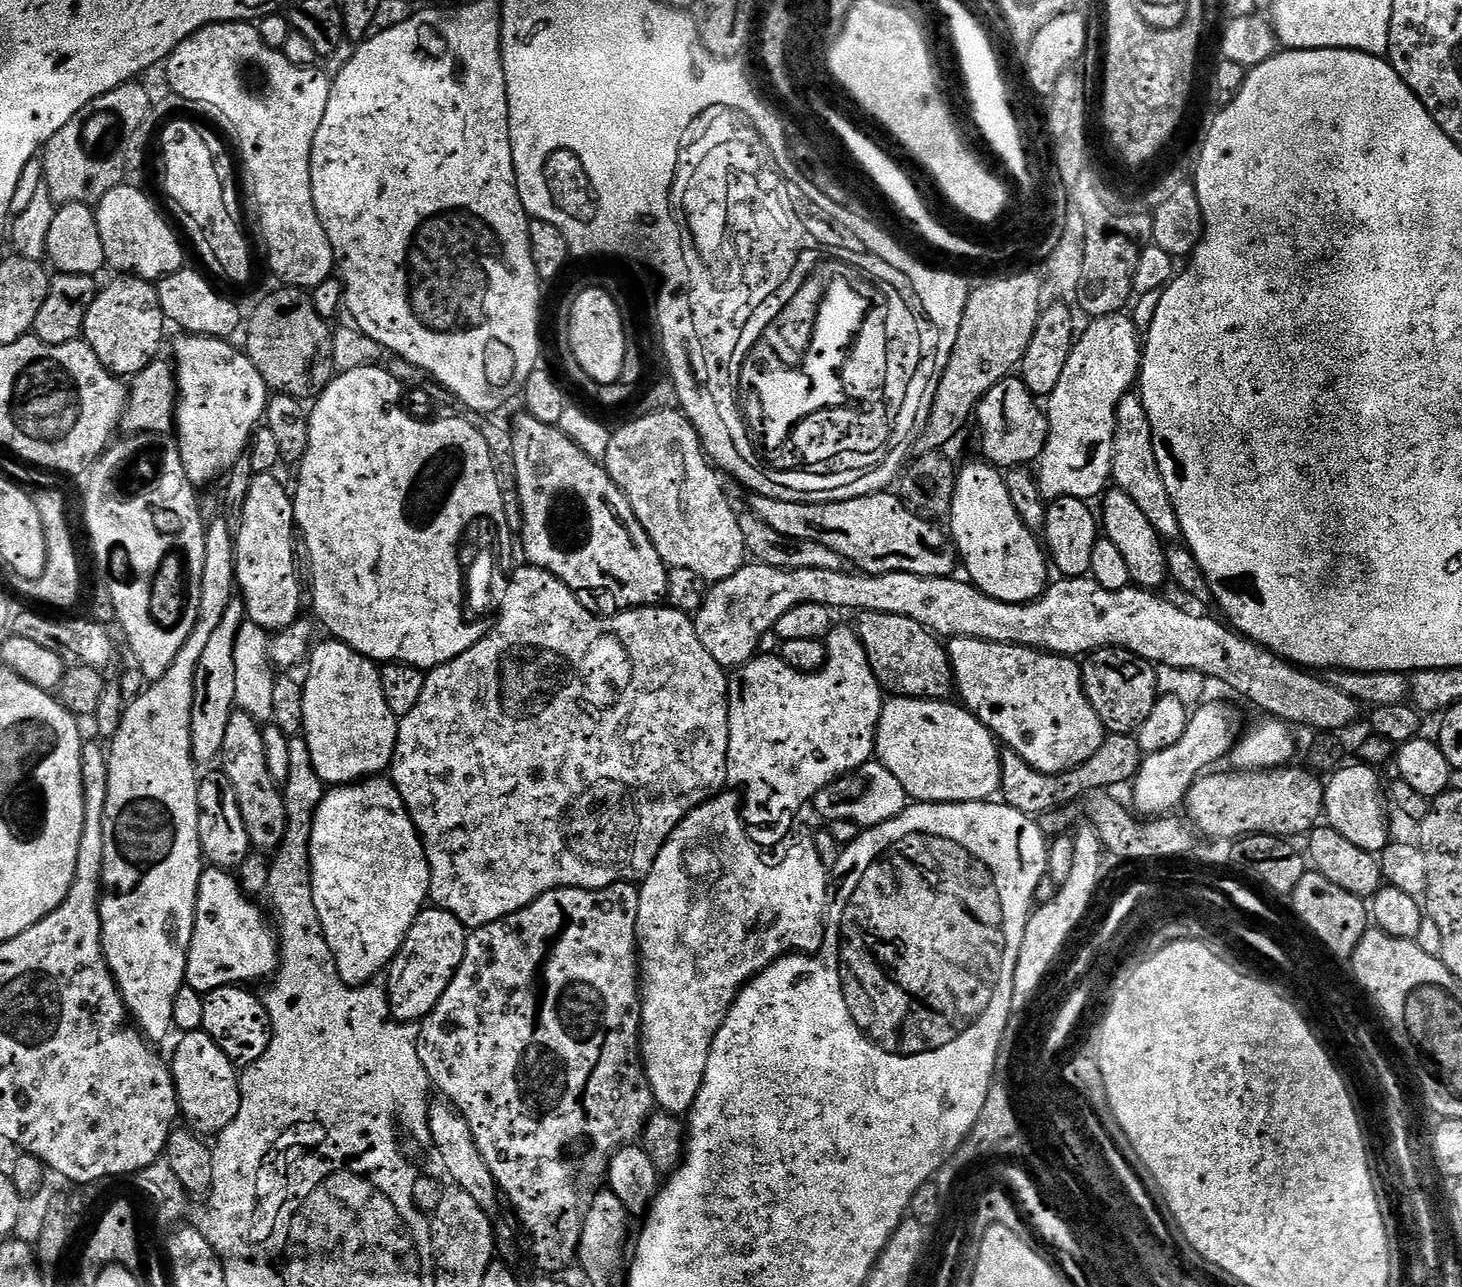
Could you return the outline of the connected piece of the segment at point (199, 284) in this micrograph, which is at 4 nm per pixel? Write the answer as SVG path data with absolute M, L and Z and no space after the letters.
M185 266L179 272L171 272L156 284L158 302L164 311L165 321L169 325L177 324L184 334L193 336L219 336L232 338L236 331L241 331L242 316L232 300L227 300L206 277L195 272L191 266Z

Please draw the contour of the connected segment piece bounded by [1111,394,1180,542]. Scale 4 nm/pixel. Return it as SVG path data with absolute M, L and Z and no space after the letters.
M1128 394L1117 410L1116 448L1113 450L1111 479L1115 487L1121 488L1126 494L1130 494L1130 498L1134 498L1134 502L1138 502L1138 510L1146 514L1150 526L1154 526L1154 530L1158 530L1158 534L1165 541L1172 542L1180 536L1180 523L1176 517L1174 502L1166 490L1162 470L1158 470L1150 418L1138 394Z

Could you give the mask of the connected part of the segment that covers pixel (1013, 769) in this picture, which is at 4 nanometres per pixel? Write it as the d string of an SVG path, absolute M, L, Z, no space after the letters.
M1109 733L1094 757L1070 771L1046 775L1030 767L1016 751L1006 748L1000 755L1002 766L1000 794L1003 803L1011 808L1022 810L1031 816L1041 816L1056 808L1067 807L1092 791L1108 790L1126 782L1131 783L1143 769L1143 757L1141 744L1137 742L1135 735Z

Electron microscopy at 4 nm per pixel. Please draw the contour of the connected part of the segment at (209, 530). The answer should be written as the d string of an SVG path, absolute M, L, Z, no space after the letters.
M227 519L216 520L207 525L204 537L206 538L206 566L202 570L202 606L198 614L198 622L186 638L186 646L178 650L178 658L157 680L151 681L144 693L134 701L131 701L124 709L124 717L120 719L120 725L116 735L111 737L112 748L107 749L108 754L108 789L106 790L106 818L104 819L104 837L106 838L106 850L104 851L104 882L102 885L102 895L100 898L100 941L104 947L104 957L108 963L108 969L112 971L112 977L120 987L120 995L124 998L124 1004L128 1007L128 1013L136 1026L144 1033L149 1041L164 1040L171 1032L174 1032L174 998L178 998L178 990L185 987L186 962L188 961L188 951L190 942L194 934L196 925L196 899L198 898L198 886L200 885L200 875L204 873L206 861L204 851L200 845L200 803L198 794L200 793L201 777L196 776L198 765L192 757L192 711L196 701L196 671L199 663L202 662L202 654L206 651L206 646L210 643L210 638L214 635L214 630L218 627L218 622L222 622L222 614L230 606L230 602L237 595L238 585L236 583L236 538L234 529Z

